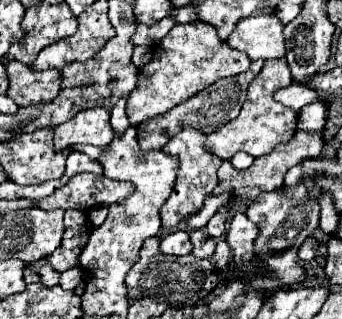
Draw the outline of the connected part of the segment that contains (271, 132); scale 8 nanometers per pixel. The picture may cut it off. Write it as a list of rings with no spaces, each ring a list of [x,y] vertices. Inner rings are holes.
[[[268,59],[268,65],[262,67],[262,71],[250,83],[248,99],[244,101],[240,115],[234,121],[226,123],[224,127],[216,129],[214,133],[210,133],[206,137],[208,151],[212,151],[212,155],[218,155],[222,161],[232,159],[232,155],[238,151],[246,151],[254,157],[262,157],[262,155],[268,155],[274,151],[276,141],[290,141],[296,133],[298,113],[284,107],[282,103],[278,103],[274,99],[274,93],[288,85],[292,85],[292,77],[290,77],[286,61],[284,59]]]

